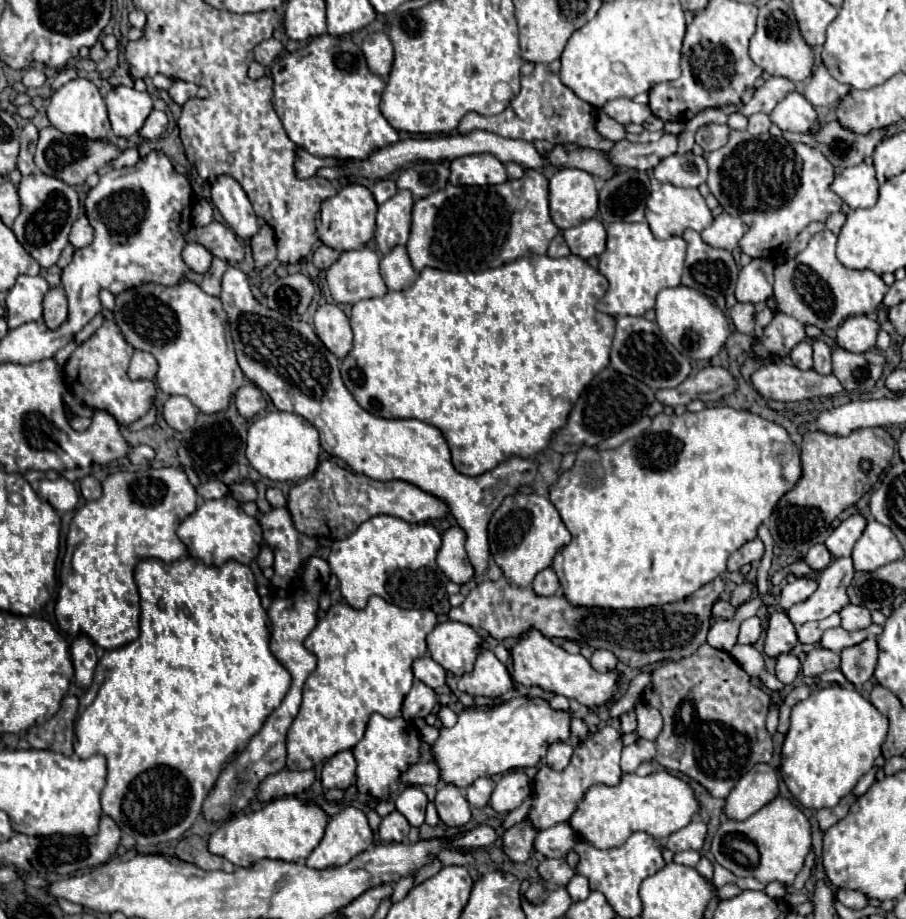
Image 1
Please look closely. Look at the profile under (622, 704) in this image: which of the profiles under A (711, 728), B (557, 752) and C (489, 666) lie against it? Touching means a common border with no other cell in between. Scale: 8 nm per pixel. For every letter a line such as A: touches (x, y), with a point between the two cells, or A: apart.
A: touches (647, 684)
B: apart
C: apart

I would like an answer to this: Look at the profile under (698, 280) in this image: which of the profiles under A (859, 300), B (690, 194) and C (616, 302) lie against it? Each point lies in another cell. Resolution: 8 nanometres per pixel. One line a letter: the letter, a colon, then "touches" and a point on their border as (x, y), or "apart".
A: apart
B: touches (691, 229)
C: touches (684, 259)

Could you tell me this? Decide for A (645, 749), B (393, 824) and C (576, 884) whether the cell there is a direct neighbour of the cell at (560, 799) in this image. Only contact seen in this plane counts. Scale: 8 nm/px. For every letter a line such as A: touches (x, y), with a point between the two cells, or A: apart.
A: touches (620, 759)
B: apart
C: apart

